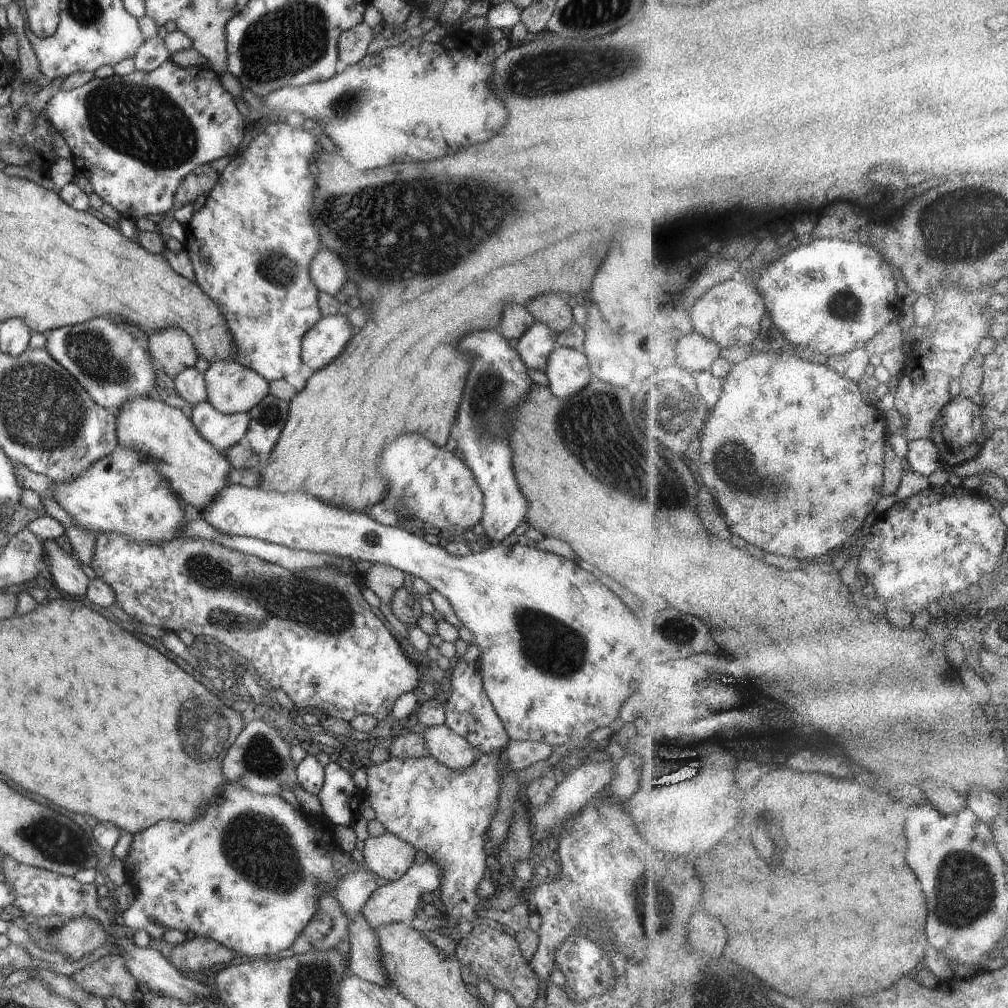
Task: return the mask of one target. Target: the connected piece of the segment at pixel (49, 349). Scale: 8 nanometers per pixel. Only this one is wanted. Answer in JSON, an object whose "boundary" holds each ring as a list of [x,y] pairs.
{"boundary":[[[92,317],[89,321],[50,329],[45,332],[44,350],[87,392],[87,395],[102,408],[116,412],[127,400],[143,395],[150,396],[154,387],[154,372],[157,370],[155,361],[148,352],[148,334],[128,323],[111,320],[107,317]]]}

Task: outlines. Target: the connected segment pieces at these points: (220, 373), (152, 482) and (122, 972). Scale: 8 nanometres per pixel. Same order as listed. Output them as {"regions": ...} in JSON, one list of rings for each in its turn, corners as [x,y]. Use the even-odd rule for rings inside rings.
{"regions":[[[[233,360],[209,363],[202,375],[206,402],[219,413],[247,413],[268,394],[268,382]]],[[[117,444],[108,456],[94,461],[79,477],[69,483],[57,483],[48,480],[45,476],[34,474],[20,463],[12,464],[16,473],[17,485],[21,489],[29,489],[41,498],[53,498],[58,506],[71,517],[77,527],[86,531],[101,533],[114,533],[126,535],[132,540],[141,543],[162,543],[172,539],[176,531],[186,526],[184,511],[178,506],[179,496],[172,492],[169,484],[156,472],[155,465],[136,451],[121,447]]],[[[117,954],[103,956],[67,978],[90,995],[116,997],[123,1004],[133,1002],[133,991],[138,988],[133,976],[123,966],[121,956]]]]}

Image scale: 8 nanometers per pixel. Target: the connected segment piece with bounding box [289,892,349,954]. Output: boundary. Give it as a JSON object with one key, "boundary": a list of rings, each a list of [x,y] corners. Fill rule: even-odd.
{"boundary":[[[323,892],[319,894],[317,900],[316,914],[289,946],[293,954],[327,951],[347,939],[349,922],[343,916],[337,900],[332,894]]]}

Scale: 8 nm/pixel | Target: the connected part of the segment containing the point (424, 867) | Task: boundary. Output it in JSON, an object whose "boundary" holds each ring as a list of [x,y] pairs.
{"boundary":[[[428,857],[422,864],[414,863],[409,866],[405,873],[394,882],[389,881],[383,886],[377,886],[361,908],[361,914],[367,920],[369,927],[377,928],[381,924],[409,922],[414,917],[417,903],[420,902],[423,894],[426,892],[436,894],[443,876],[441,870],[443,870],[441,864],[437,864],[435,860]]]}

